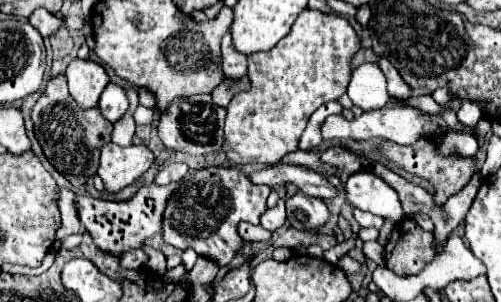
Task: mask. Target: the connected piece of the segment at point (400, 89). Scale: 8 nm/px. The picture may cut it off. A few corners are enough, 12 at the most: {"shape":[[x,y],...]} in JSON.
{"shape":[[380,57],[378,65],[388,79],[392,97],[410,99],[412,89],[398,69]]}

